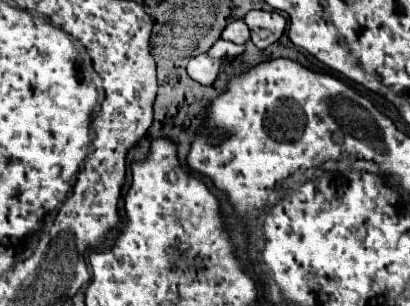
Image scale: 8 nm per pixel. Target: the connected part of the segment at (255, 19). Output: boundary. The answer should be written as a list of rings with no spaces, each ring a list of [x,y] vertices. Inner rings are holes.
[[[249,11],[243,21],[251,31],[251,41],[259,49],[267,49],[285,31],[285,17],[277,11]]]

